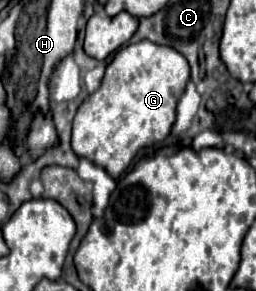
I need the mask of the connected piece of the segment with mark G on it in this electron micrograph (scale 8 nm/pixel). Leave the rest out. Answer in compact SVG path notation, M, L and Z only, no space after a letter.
M147 39L121 47L115 53L113 61L107 65L101 87L81 103L75 115L71 147L75 147L75 153L79 157L87 157L95 165L101 165L113 179L119 179L139 149L163 141L171 133L171 127L177 117L175 107L185 91L187 81L189 81L189 63L173 47L157 45Z

